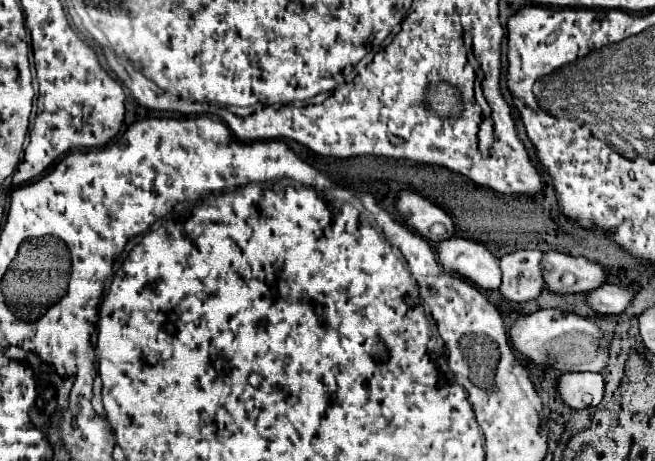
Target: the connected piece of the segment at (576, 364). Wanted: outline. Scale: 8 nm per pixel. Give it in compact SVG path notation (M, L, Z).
M539 309L529 315L519 315L509 327L513 349L523 353L535 365L547 365L559 371L601 371L609 361L609 345L599 327L579 315L559 309Z

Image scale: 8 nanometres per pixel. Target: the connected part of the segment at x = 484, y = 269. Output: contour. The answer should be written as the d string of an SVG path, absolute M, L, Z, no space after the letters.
M449 237L437 245L437 255L445 271L459 273L481 289L499 287L499 261L481 243L463 237Z

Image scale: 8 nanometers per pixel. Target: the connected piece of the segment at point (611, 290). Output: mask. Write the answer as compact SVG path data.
M601 285L599 289L585 293L585 303L599 315L621 313L631 303L631 293L637 289L623 289L617 285Z

